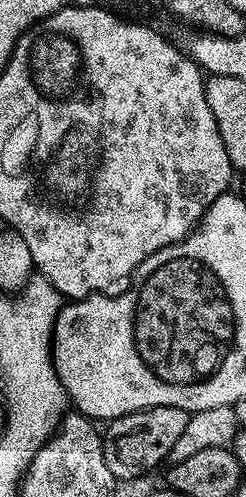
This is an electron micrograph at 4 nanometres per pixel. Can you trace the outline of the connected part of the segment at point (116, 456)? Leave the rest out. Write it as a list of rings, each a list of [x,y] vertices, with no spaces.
[[[161,406],[109,419],[107,426],[110,427],[102,434],[102,451],[104,464],[108,464],[115,480],[142,478],[149,470],[156,469],[162,461],[165,463],[176,440],[180,440],[184,428],[188,428],[190,416],[191,411]]]

